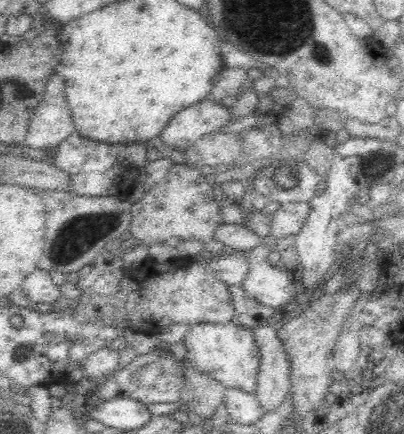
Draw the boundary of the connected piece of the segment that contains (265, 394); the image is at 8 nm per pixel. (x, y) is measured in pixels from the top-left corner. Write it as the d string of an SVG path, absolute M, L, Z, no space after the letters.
M269 322L253 330L259 348L260 366L254 392L264 413L270 414L284 404L289 396L290 359L277 336L276 322Z

